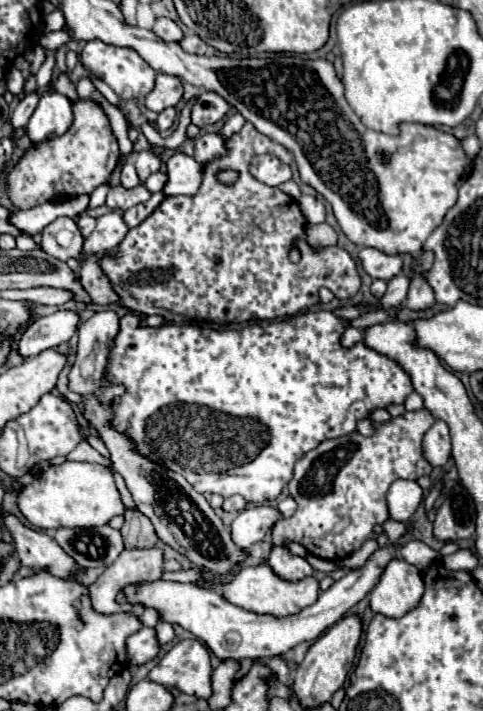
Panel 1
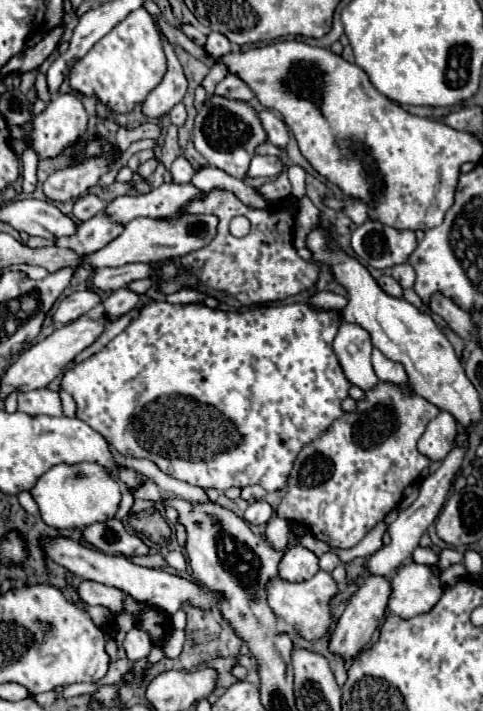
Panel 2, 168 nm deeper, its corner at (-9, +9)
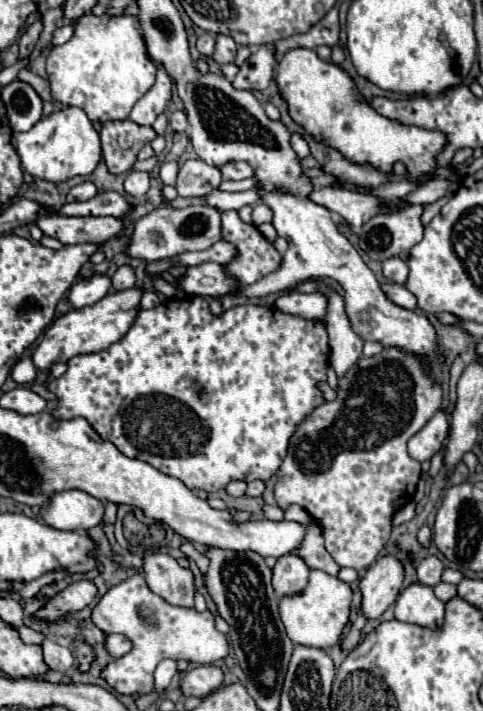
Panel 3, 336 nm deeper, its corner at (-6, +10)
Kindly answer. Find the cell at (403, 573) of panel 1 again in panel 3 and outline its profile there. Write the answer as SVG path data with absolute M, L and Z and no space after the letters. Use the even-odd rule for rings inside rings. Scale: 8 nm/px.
M416 583L400 593L394 615L404 623L438 629L444 623L444 603L434 595L432 587Z

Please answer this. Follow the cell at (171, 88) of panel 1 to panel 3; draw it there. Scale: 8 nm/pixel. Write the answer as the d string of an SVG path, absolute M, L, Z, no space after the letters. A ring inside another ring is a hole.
M158 65L156 83L134 105L134 109L132 109L132 113L130 113L128 119L134 121L134 123L138 123L138 125L152 125L156 121L156 117L166 109L166 105L170 101L170 95L172 95L172 79L164 71L164 67Z

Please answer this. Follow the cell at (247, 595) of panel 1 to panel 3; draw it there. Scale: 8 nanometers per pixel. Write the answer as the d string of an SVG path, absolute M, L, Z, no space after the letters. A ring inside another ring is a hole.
M312 569L304 593L288 595L288 597L280 599L280 617L286 627L288 637L294 643L326 651L340 643L342 631L350 621L350 607L352 607L350 585L340 581L338 577L324 573L324 571Z

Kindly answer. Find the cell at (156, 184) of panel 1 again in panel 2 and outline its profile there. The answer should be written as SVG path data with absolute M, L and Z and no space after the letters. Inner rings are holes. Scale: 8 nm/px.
M179 156L179 158L171 164L169 172L171 172L171 176L173 176L173 182L177 182L177 184L185 184L185 182L189 182L191 176L195 174L193 166L191 166L183 156Z

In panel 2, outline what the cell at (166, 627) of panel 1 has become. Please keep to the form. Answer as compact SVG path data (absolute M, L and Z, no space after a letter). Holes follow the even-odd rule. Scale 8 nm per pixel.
M171 630L169 636L167 636L165 642L163 642L163 652L165 652L165 656L177 658L177 656L181 654L183 642L185 642L185 634L179 632L179 630Z

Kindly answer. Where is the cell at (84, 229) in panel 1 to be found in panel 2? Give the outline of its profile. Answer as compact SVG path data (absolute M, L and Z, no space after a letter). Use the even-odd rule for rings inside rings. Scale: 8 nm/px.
M89 194L89 196L83 196L83 198L79 198L79 200L75 202L73 216L75 216L77 220L85 222L87 218L93 218L93 216L97 216L99 212L103 212L103 206L105 206L103 200L99 200L97 196Z

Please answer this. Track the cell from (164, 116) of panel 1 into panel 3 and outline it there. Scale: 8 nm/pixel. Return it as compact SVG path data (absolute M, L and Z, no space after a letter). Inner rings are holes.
M174 111L170 115L170 127L174 131L186 131L188 129L188 119L186 119L186 113L184 111Z

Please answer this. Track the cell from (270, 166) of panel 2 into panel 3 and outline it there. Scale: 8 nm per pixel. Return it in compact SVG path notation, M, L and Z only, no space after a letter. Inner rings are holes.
M230 161L228 165L220 167L220 173L224 179L232 179L232 181L240 181L240 179L248 179L254 175L252 167L244 161Z

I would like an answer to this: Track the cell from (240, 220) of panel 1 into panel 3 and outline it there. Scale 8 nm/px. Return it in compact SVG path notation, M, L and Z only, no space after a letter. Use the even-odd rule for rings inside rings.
M236 211L222 213L222 237L238 247L240 255L226 265L226 271L242 285L256 283L260 277L276 271L282 263L274 245L270 245L254 225L240 221Z

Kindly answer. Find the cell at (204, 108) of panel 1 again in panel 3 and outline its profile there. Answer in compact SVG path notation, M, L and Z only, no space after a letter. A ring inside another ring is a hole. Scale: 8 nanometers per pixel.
M260 45L260 49L240 67L232 85L236 89L262 91L270 85L270 81L274 77L274 69L276 69L274 45Z

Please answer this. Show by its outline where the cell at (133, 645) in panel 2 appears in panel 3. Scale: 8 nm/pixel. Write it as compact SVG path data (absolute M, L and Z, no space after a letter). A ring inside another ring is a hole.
M112 633L112 635L106 635L106 639L104 639L104 647L106 647L106 651L108 651L110 657L118 659L118 657L126 655L126 653L132 649L132 643L128 641L128 637Z

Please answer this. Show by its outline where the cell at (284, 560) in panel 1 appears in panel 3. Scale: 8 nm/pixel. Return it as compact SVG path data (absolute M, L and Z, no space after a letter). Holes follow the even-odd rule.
M284 555L278 559L276 567L272 569L272 587L278 597L286 597L292 593L302 593L304 585L308 583L310 569L306 563L296 555Z

